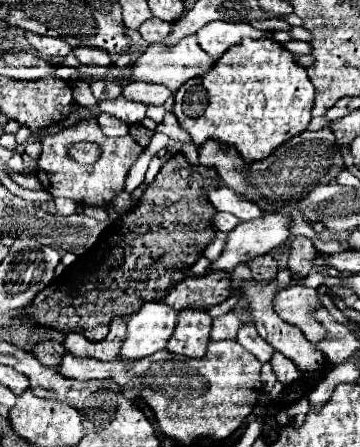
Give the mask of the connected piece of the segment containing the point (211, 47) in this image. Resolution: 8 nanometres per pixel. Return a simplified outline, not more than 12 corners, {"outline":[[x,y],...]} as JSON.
{"outline":[[212,21],[198,33],[198,45],[214,59],[240,39],[258,39],[248,23]]}

